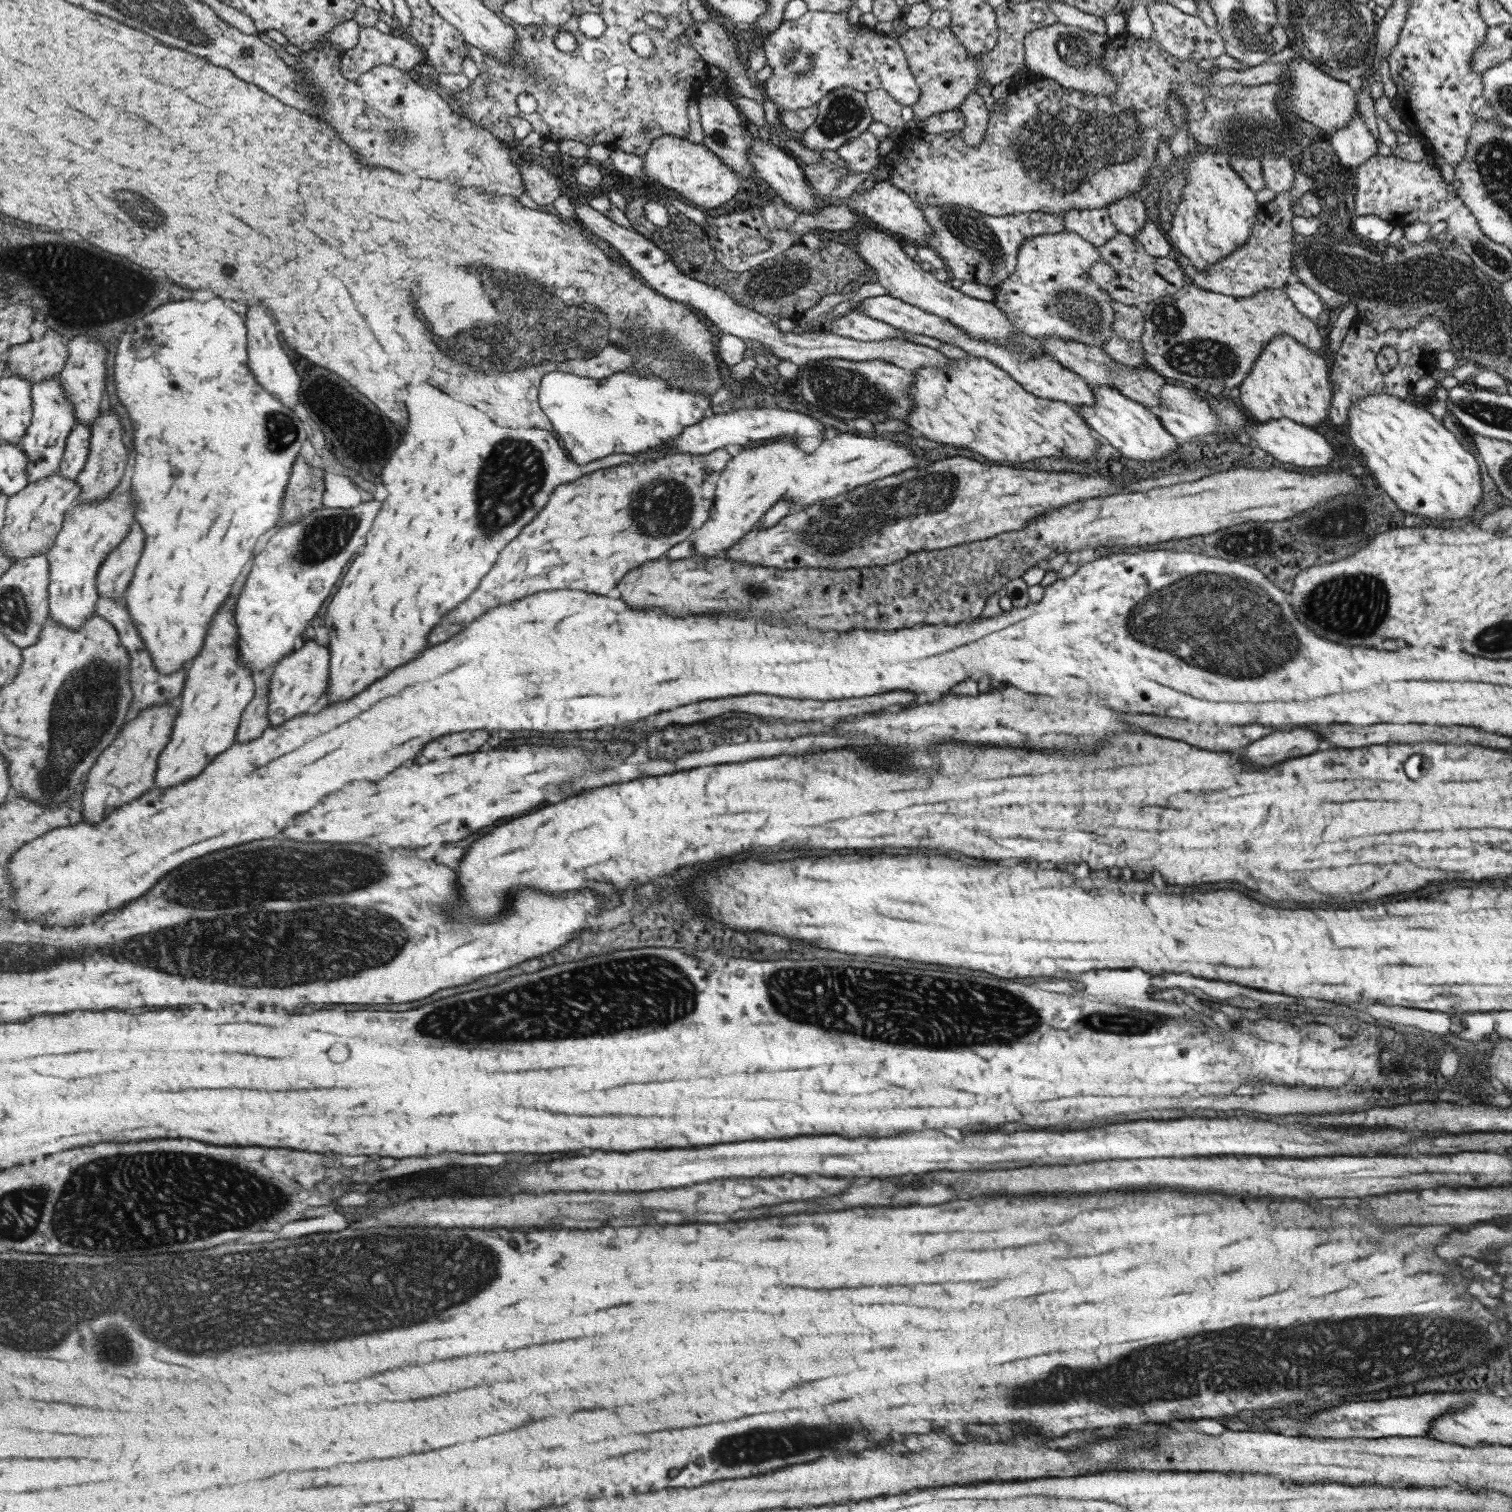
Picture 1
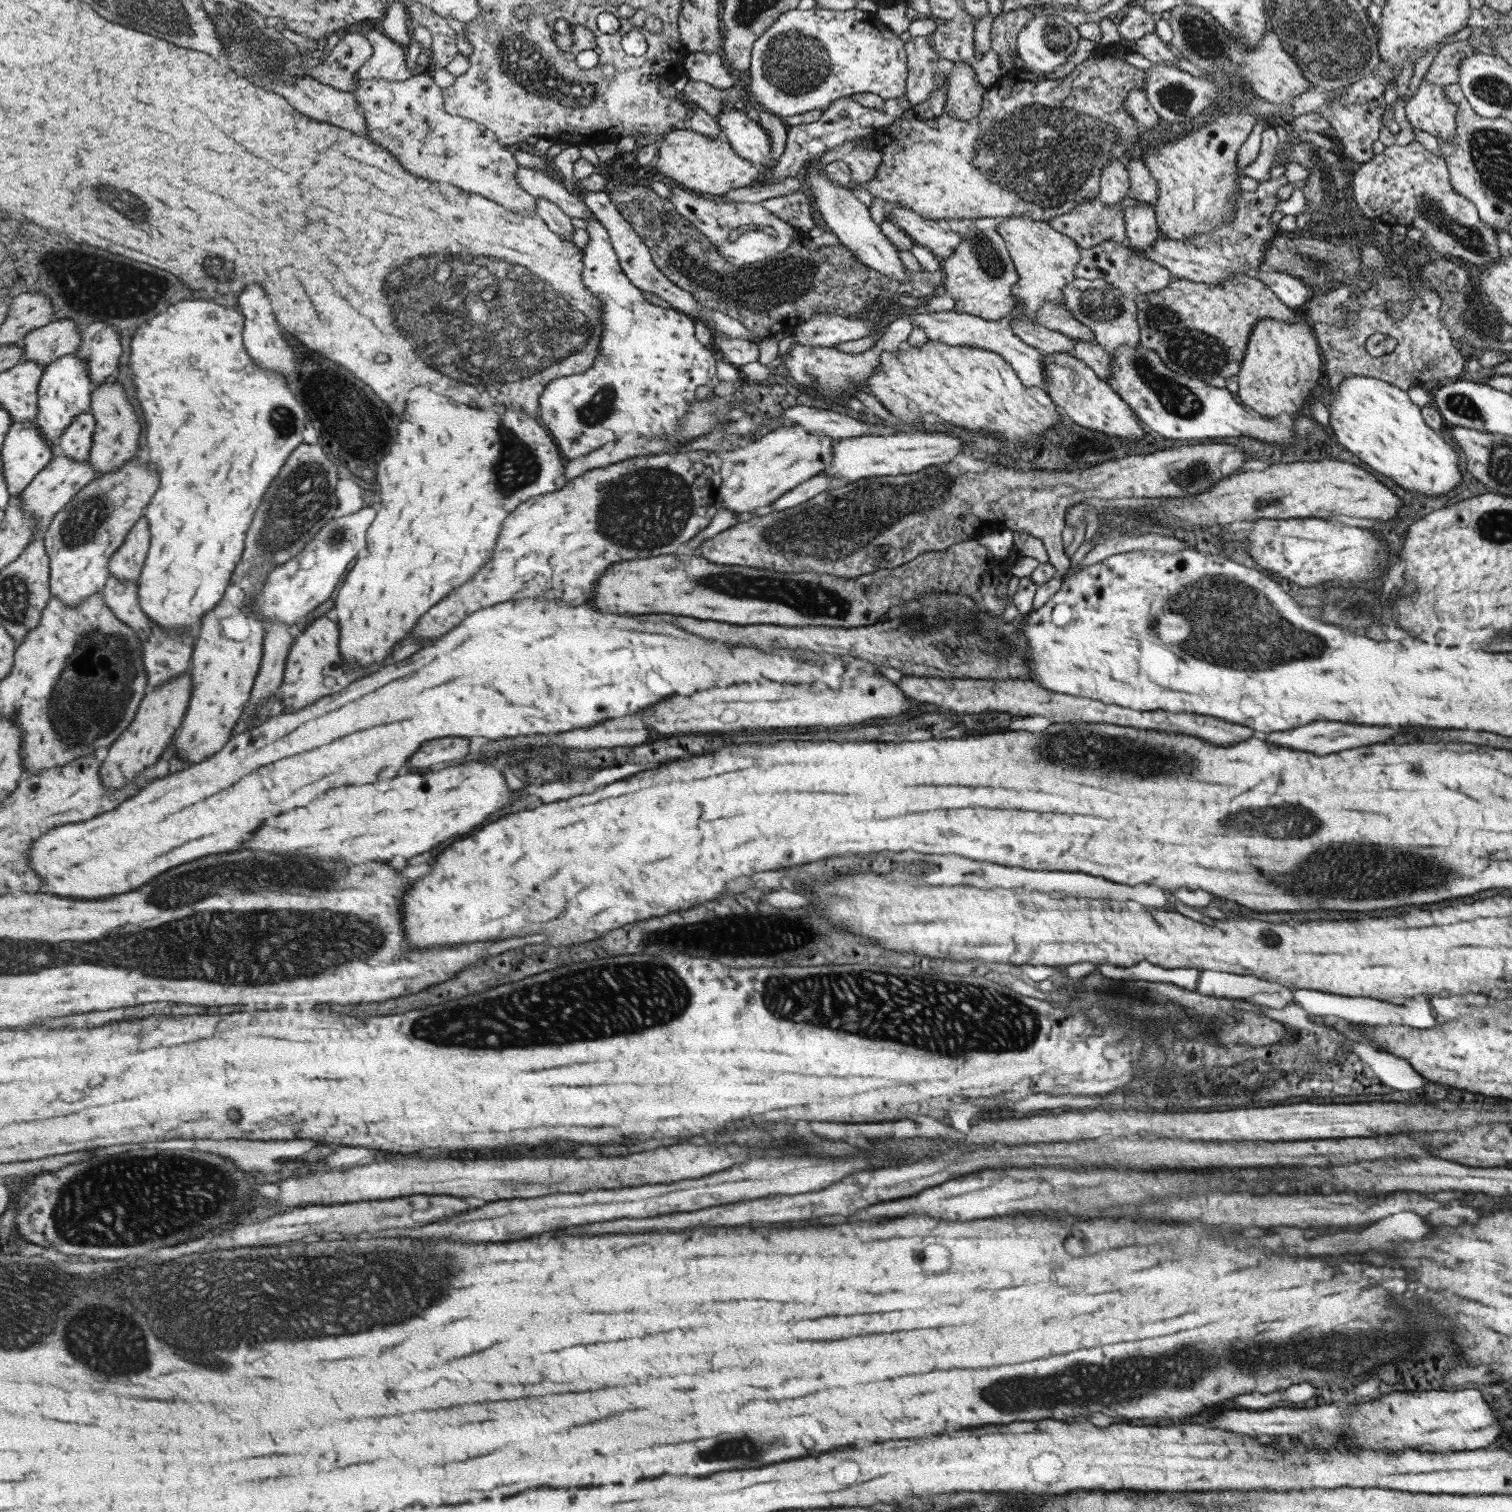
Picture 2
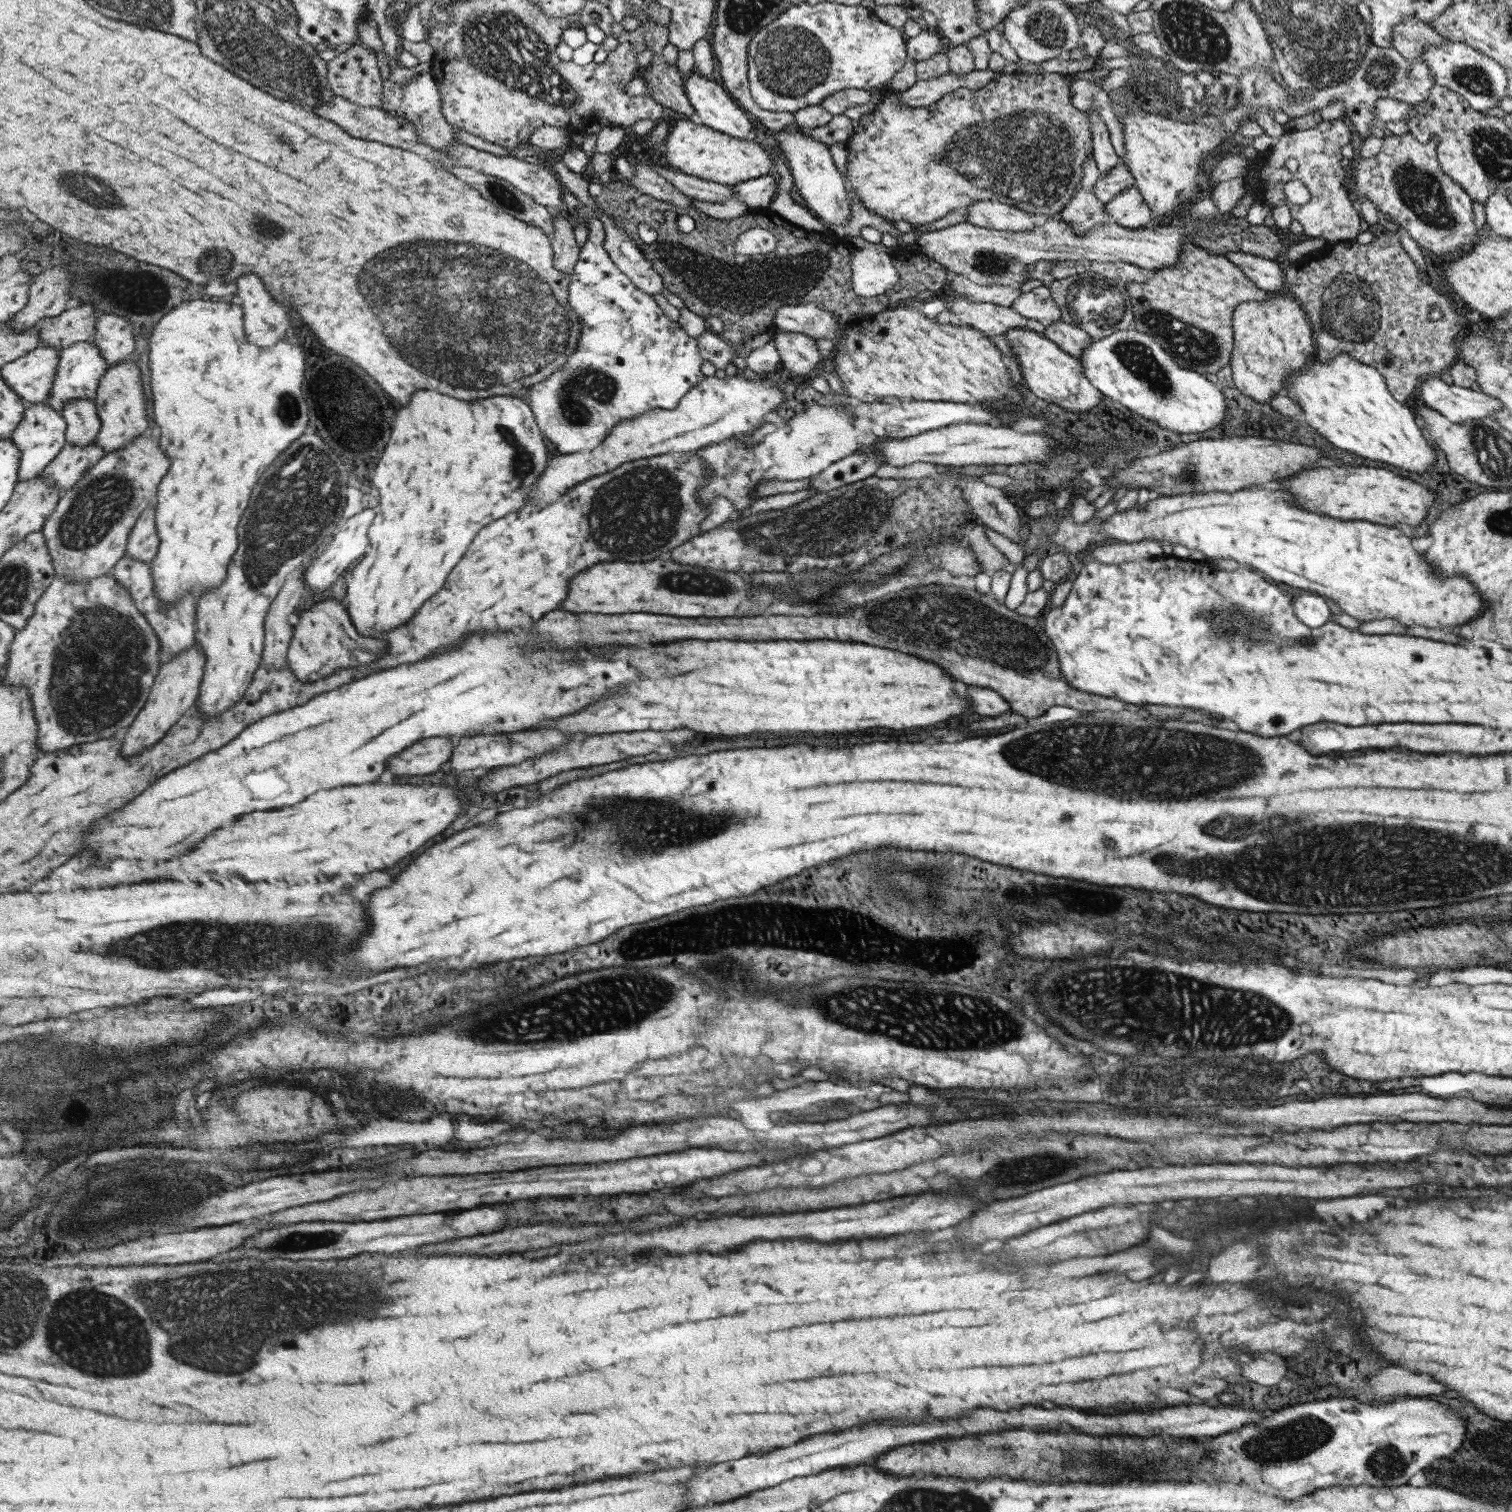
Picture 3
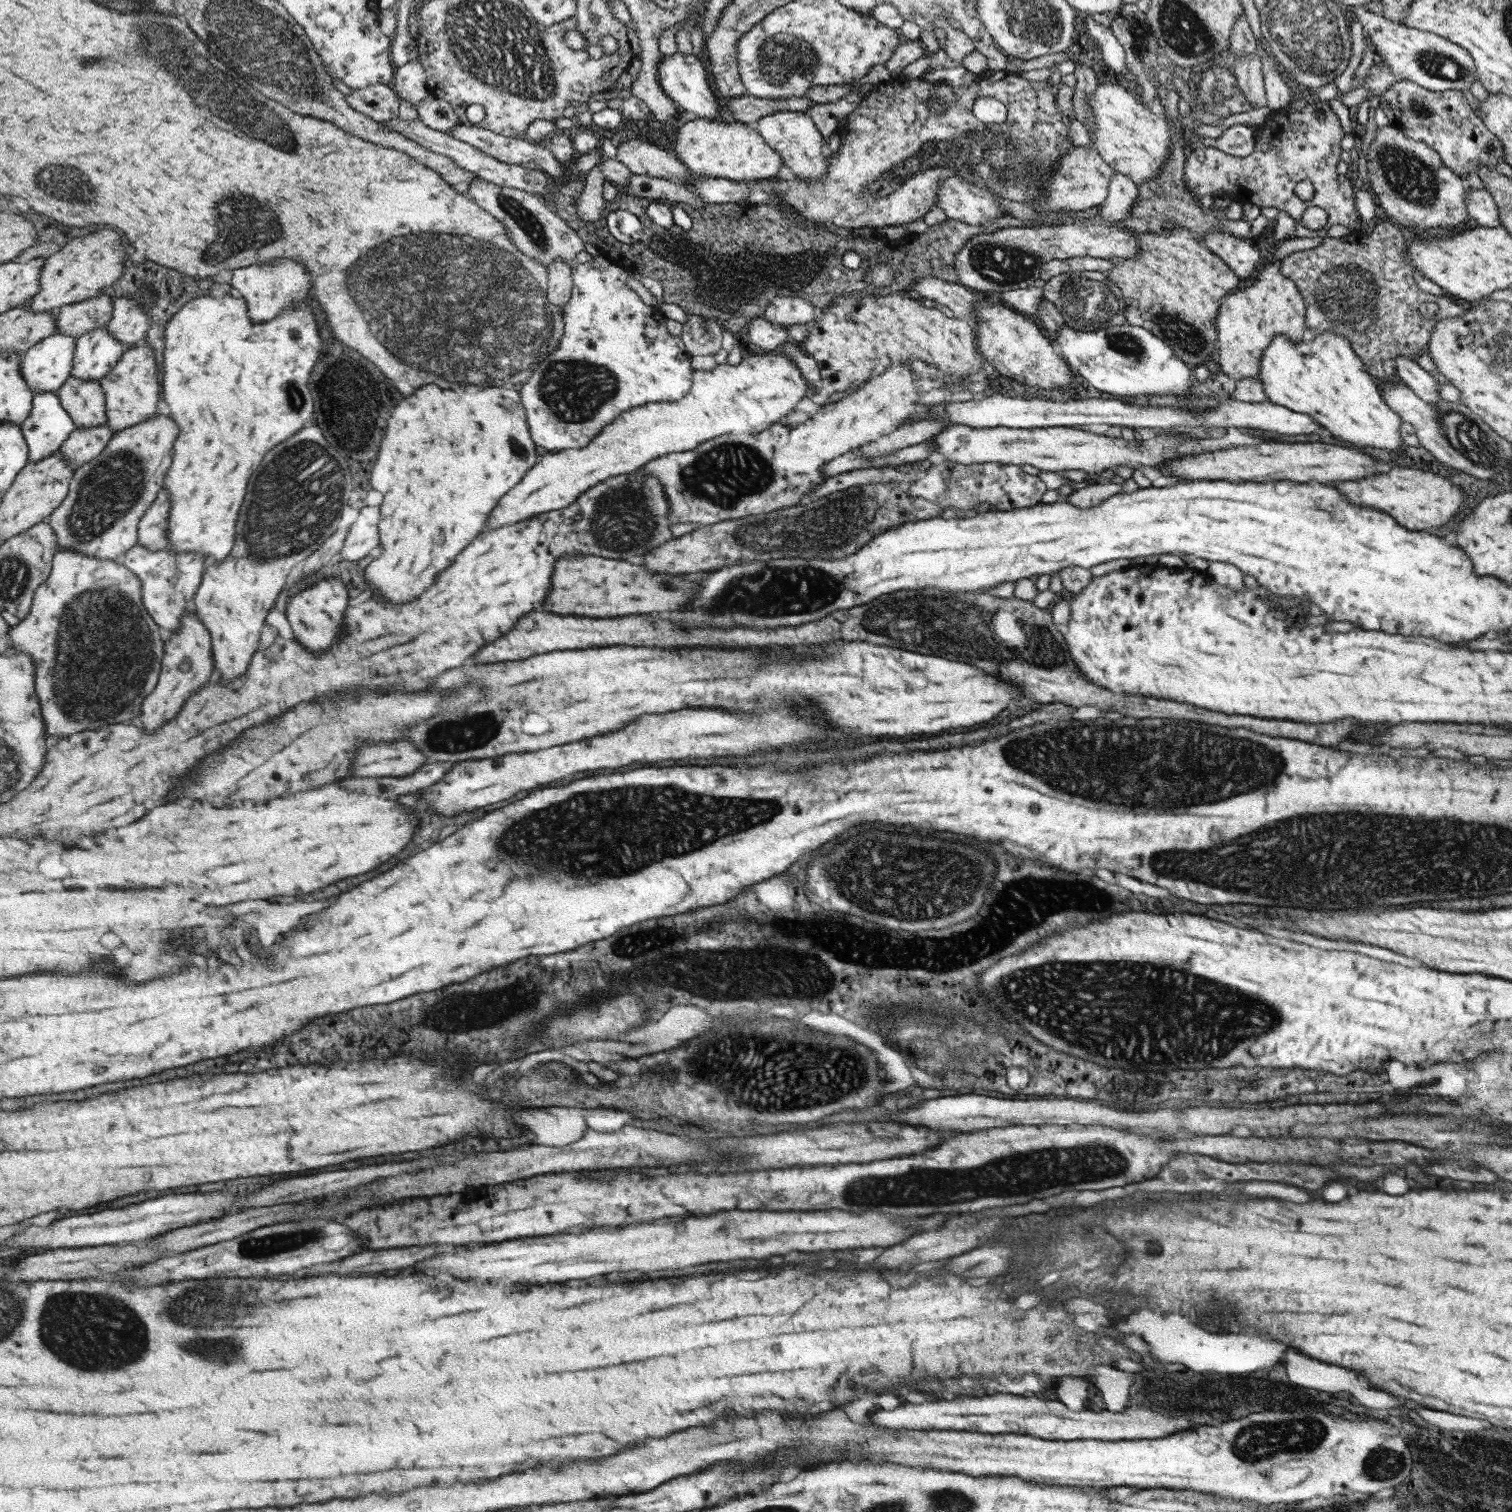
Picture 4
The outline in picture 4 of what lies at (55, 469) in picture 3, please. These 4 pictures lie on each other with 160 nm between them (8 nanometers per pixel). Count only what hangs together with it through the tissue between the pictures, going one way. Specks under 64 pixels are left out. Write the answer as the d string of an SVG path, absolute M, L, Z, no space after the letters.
M107 423L98 427L76 428L64 442L60 452L68 458L74 470L77 470L101 455L113 436L114 430Z

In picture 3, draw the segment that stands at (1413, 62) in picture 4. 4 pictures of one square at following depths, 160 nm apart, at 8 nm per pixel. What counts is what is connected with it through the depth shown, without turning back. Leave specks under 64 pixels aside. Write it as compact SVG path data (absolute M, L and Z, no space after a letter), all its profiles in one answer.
M1443 41L1439 46L1427 45L1417 59L1427 65L1433 84L1460 94L1477 112L1489 110L1497 99L1506 96L1507 77L1503 68L1468 44Z

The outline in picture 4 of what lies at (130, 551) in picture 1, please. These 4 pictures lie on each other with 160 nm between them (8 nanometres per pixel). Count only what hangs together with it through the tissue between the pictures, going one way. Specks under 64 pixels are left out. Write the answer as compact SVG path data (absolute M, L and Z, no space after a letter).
M169 489L160 492L153 506L140 522L139 545L152 551L163 550L170 544L170 516L173 508Z

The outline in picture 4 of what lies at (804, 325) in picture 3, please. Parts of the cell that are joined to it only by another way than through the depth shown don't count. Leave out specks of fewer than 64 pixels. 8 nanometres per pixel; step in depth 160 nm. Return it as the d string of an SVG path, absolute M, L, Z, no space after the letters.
M776 296L764 308L765 320L770 323L787 327L791 324L811 323L817 317L818 311L808 300L790 296Z

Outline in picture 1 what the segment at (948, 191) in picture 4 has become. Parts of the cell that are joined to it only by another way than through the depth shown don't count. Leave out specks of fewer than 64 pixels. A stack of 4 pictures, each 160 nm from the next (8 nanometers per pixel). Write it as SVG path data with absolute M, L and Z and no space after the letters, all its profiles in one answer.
M1059 231L1053 234L1042 234L1032 236L1025 239L1018 248L1016 254L1016 263L1014 264L1013 272L1000 284L996 289L995 295L991 302L1006 316L1006 319L1014 326L1018 328L1021 333L1033 337L1053 337L1053 340L1073 340L1073 342L1081 342L1085 346L1095 346L1101 348L1101 344L1105 340L1109 340L1109 337L1113 337L1112 324L1114 321L1114 312L1110 307L1111 298L1105 291L1103 291L1099 285L1093 282L1088 275L1089 267L1098 261L1097 249L1089 241L1081 238L1078 234L1067 231Z

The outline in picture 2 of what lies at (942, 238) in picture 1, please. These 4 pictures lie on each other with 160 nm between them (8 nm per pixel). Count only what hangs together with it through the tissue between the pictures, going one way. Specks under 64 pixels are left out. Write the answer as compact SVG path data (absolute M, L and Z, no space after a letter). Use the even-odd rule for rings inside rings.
M1095 197L1092 199L1087 199L1082 205L1082 209L1071 210L1068 213L1054 216L1049 220L1045 220L1047 224L1055 230L1055 232L1060 232L1061 234L1068 236L1080 249L1088 249L1093 246L1097 246L1100 242L1104 240L1114 240L1115 242L1123 242L1126 240L1126 234L1124 229L1124 220L1122 217L1122 208L1139 206L1142 201L1137 201L1133 198L1123 198L1116 207L1099 204ZM972 218L947 220L950 230L962 238L962 244L947 258L940 260L939 269L944 273L940 291L954 298L952 311L959 314L972 314L985 320L997 320L1008 317L1016 300L1012 295L1012 286L1017 273L1004 240L997 234L996 226L1003 222L997 218Z

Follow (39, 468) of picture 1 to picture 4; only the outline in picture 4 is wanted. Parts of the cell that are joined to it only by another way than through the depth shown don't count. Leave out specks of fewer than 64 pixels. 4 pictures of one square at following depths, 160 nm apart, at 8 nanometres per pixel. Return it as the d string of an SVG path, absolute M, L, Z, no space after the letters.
M107 326L96 328L93 332L76 339L76 364L73 366L73 378L85 380L105 379L126 352L113 334L109 334Z

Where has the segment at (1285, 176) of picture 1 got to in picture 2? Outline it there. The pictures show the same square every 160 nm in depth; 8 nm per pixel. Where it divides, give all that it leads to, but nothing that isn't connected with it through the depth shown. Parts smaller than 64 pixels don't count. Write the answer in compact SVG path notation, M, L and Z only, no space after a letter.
M1268 124L1260 134L1258 155L1242 168L1243 177L1248 176L1259 183L1271 179L1268 172L1280 162L1279 148L1274 124Z

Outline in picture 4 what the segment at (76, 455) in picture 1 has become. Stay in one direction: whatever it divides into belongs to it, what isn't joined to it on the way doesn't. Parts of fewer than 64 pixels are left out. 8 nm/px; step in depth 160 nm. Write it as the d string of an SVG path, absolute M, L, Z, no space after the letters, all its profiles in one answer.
M70 377L57 391L61 404L76 421L76 428L108 422L106 394L101 381Z

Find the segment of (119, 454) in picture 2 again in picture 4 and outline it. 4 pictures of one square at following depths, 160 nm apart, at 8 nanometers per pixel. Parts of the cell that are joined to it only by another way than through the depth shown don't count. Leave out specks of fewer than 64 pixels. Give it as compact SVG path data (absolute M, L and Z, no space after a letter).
M140 344L124 353L117 367L101 379L107 400L107 424L114 430L114 433L135 427L136 424L144 423L153 418L153 414L159 410L161 398L161 382L155 362L155 352L151 344Z

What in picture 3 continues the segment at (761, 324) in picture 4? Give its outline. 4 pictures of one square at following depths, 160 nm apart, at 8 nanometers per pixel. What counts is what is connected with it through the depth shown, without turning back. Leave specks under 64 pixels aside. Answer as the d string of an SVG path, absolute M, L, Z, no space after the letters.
M774 331L771 342L783 361L783 367L792 375L808 380L825 359L819 354L814 340L801 334L781 334Z

